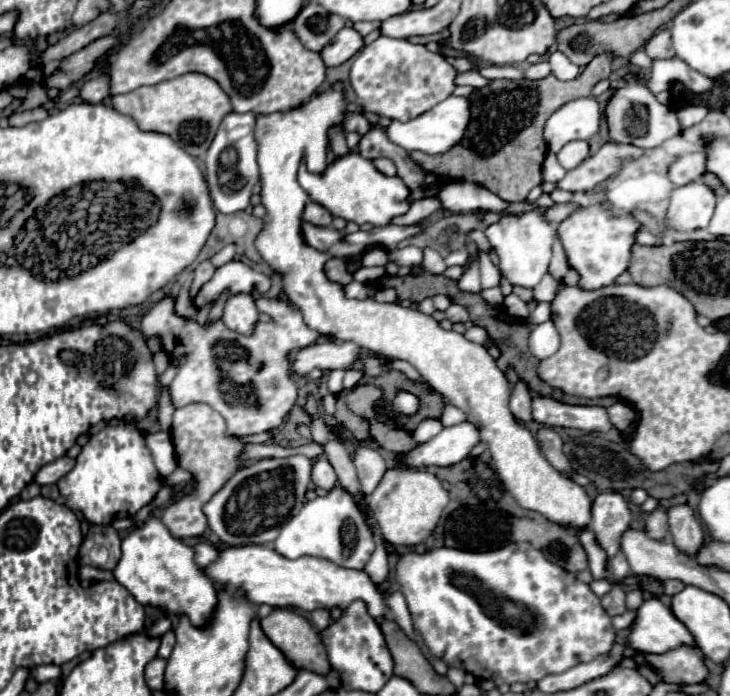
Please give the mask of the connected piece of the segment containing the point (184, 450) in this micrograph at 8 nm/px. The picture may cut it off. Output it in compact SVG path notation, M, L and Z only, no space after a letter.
M193 403L175 409L171 439L175 445L179 467L193 475L193 489L183 499L169 505L163 511L161 519L167 525L167 529L171 529L171 535L179 539L201 537L207 531L207 517L203 513L203 505L243 467L245 441L239 435L229 435L225 419L205 403Z

